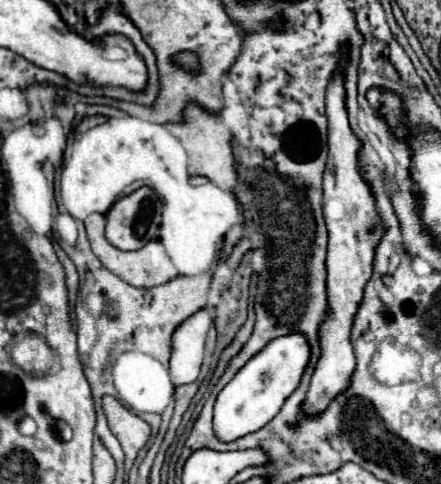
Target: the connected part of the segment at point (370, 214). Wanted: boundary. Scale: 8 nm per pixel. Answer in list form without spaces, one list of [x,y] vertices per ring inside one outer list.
[[[337,73],[337,77],[331,81],[327,91],[327,117],[329,117],[329,157],[327,157],[327,167],[323,177],[323,217],[329,233],[327,261],[325,261],[325,271],[327,271],[325,287],[327,287],[329,315],[319,327],[321,355],[311,375],[311,387],[307,391],[307,401],[303,405],[307,415],[317,415],[325,411],[327,405],[349,387],[349,379],[355,369],[355,355],[349,339],[351,325],[359,309],[359,303],[363,299],[365,283],[369,281],[373,271],[375,247],[383,237],[383,225],[381,225],[381,217],[377,213],[371,189],[363,181],[357,165],[359,141],[355,139],[349,127],[349,119],[345,111],[345,87],[343,87],[341,73]]]

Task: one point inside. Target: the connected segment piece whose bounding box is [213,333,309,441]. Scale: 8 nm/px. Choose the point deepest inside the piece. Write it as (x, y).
(253, 397)

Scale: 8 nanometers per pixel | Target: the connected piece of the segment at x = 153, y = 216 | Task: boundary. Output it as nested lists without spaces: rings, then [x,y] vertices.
[[[141,187],[141,189],[133,191],[131,195],[119,199],[111,207],[111,213],[107,213],[105,237],[111,245],[115,245],[123,251],[135,251],[135,249],[141,249],[145,243],[157,239],[159,223],[161,223],[161,201],[153,189]]]

